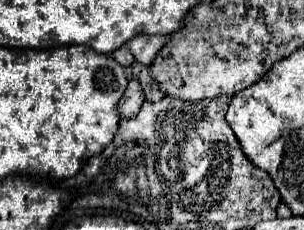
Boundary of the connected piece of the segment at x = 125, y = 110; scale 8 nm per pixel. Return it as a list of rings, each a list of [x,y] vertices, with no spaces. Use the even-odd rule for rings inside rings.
[[[130,79],[122,99],[118,101],[118,113],[120,113],[120,117],[122,119],[132,119],[134,115],[138,115],[142,103],[144,103],[144,95],[140,91],[140,85],[138,85],[136,79]]]

